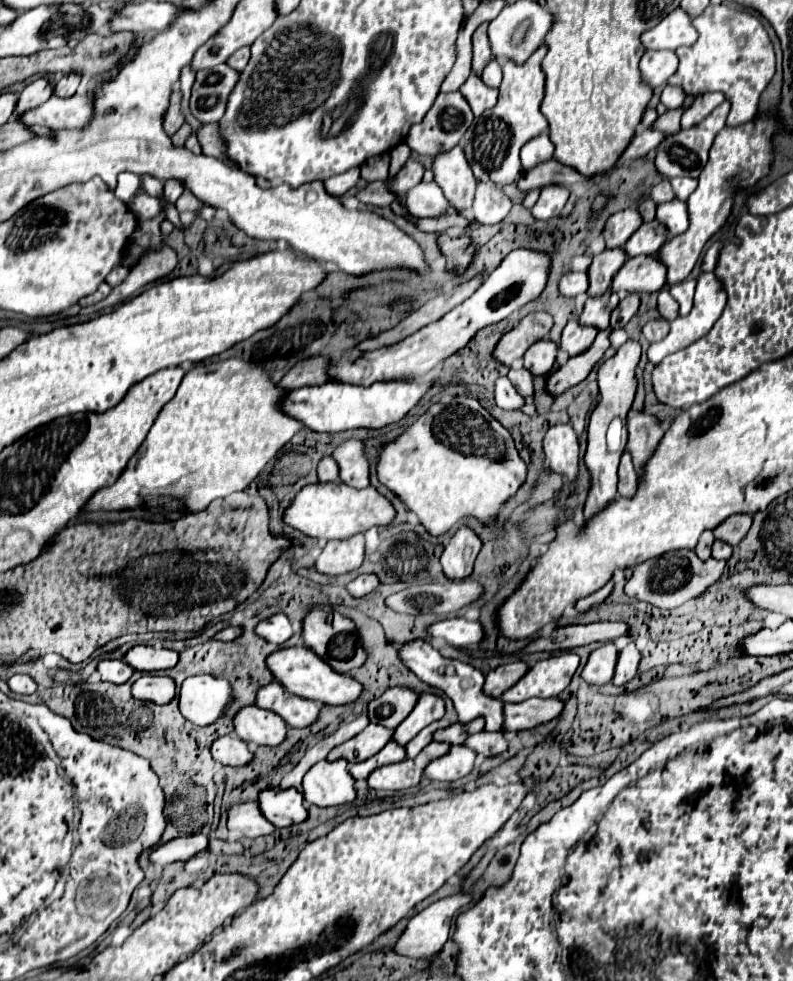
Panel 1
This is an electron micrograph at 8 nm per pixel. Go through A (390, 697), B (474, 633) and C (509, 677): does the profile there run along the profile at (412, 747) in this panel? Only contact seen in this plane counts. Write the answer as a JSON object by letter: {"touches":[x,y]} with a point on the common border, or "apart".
{"A":"apart","B":"apart","C":"apart"}

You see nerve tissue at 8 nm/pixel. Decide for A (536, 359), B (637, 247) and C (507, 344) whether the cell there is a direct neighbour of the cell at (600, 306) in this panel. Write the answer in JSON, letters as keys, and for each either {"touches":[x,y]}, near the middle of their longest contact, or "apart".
{"A":"apart","B":"apart","C":"apart"}

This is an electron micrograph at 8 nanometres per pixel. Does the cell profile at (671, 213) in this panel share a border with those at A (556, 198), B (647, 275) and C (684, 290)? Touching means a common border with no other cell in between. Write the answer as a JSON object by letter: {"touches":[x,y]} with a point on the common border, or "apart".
{"A":"apart","B":"apart","C":"apart"}

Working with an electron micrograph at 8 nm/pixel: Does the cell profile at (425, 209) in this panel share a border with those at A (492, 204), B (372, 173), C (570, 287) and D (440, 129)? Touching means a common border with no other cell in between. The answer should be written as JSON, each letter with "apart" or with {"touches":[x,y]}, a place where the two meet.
{"A":"apart","B":"apart","C":"apart","D":"apart"}

